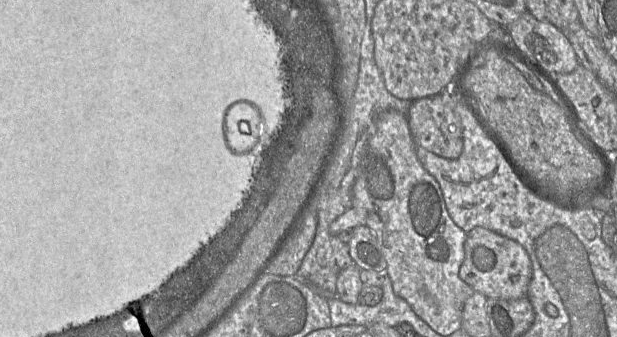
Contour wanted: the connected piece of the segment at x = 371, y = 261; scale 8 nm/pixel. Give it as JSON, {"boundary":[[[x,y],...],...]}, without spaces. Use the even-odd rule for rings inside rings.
{"boundary":[[[366,225],[353,228],[353,237],[348,243],[349,255],[359,269],[385,273],[387,263],[376,237]]]}

